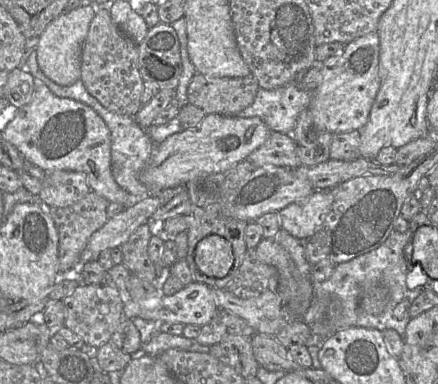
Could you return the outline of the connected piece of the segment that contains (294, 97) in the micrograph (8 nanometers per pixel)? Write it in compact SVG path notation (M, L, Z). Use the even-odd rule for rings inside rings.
M308 70L296 75L295 82L265 90L259 88L253 103L236 117L259 117L271 131L291 134L301 111L309 107L313 92L298 87Z

